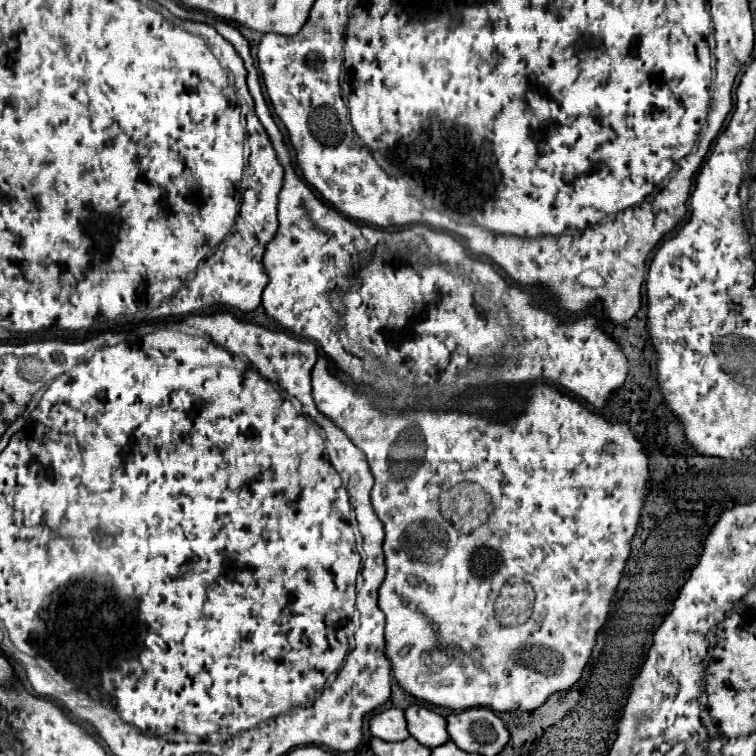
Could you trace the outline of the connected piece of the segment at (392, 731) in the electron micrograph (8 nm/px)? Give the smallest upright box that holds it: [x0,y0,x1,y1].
[370,707,410,741]

